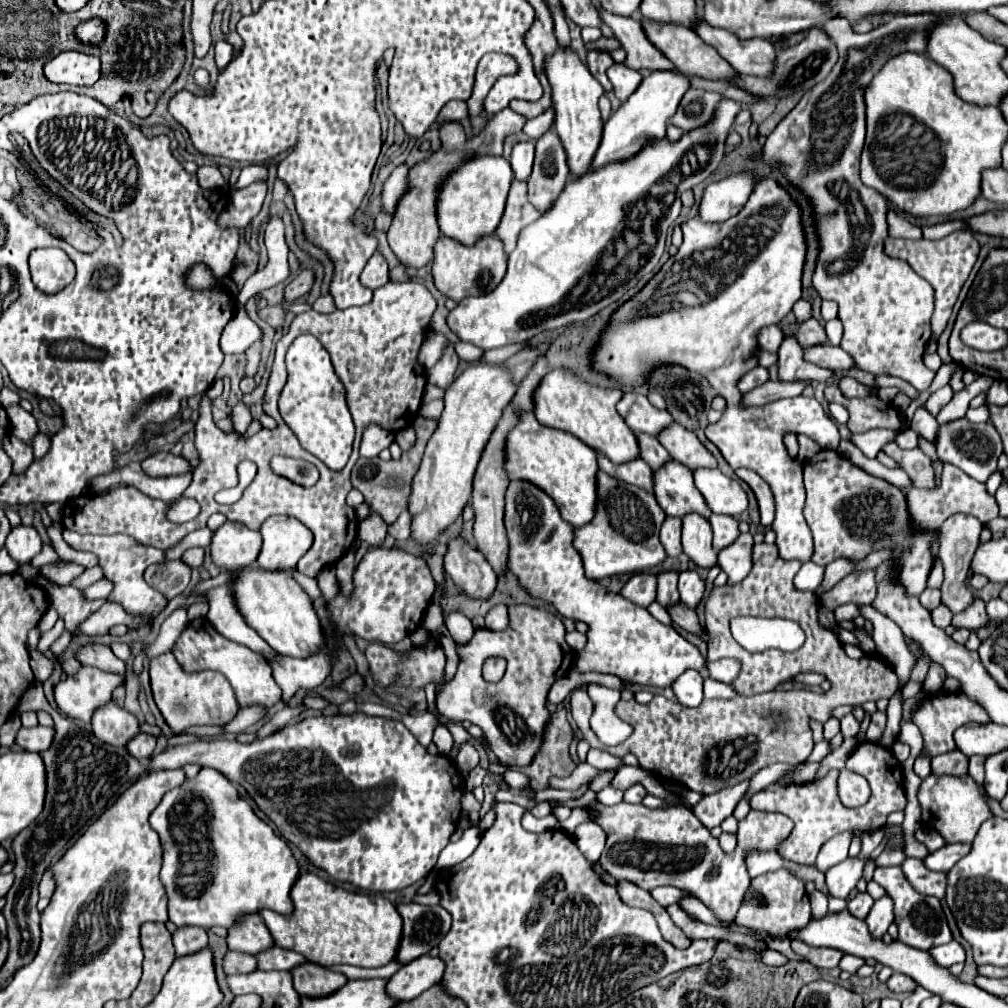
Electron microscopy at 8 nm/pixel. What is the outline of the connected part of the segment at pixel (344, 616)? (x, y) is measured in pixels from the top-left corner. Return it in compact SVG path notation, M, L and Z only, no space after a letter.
M372 548L354 570L354 596L344 598L340 594L334 602L328 602L328 610L340 634L356 634L370 642L394 644L420 626L432 594L434 578L422 558L400 550Z

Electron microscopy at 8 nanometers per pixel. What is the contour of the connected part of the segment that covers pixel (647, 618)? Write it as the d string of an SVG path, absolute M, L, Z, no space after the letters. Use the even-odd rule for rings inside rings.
M512 480L505 493L504 525L509 541L508 567L518 576L522 588L532 598L552 604L558 614L588 624L586 646L576 652L572 670L616 674L632 684L658 688L670 686L688 668L708 678L696 646L686 642L672 626L654 620L646 608L630 604L622 594L610 592L584 574L582 556L572 544L574 526L562 520L554 500L542 488L526 480ZM522 516L528 516L524 530Z

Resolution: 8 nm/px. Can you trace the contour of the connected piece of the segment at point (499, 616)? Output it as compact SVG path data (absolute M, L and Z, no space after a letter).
M494 606L486 614L486 628L488 630L506 630L508 628L508 608L506 606Z

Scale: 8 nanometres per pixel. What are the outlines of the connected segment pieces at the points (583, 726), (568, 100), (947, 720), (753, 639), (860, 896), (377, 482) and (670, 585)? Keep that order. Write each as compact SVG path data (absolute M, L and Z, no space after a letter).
M576 688L576 690L572 692L570 710L572 710L572 718L574 718L574 722L578 724L584 740L586 740L592 748L596 748L596 736L594 736L594 732L590 730L590 724L588 724L592 712L594 712L594 702L592 702L592 698L588 696L588 692L586 692L584 688Z
M558 48L550 58L546 58L546 76L552 86L552 102L556 110L554 130L566 150L568 168L574 178L584 176L594 160L594 154L602 140L602 118L598 110L598 98L604 94L600 82L588 72L572 48Z
M962 692L930 696L928 700L922 702L922 706L916 710L916 714L912 718L912 722L920 728L920 732L924 736L924 752L928 756L936 756L936 754L944 754L944 752L954 750L952 732L968 722L984 722L984 720L990 722L986 712L982 712L982 708L978 708L978 704L974 704L968 696L962 696Z
M738 616L730 621L733 638L750 652L763 652L766 648L796 650L804 642L804 632L790 620L764 620L752 616Z
M858 892L852 900L848 900L848 912L854 914L856 918L864 920L868 916L872 904L874 904L874 898L868 892Z
M416 418L414 430L416 430L416 444L408 452L402 454L400 462L382 462L380 458L370 458L370 460L360 458L352 468L352 486L364 494L364 500L372 506L374 512L380 512L384 522L388 524L392 524L400 516L400 512L406 510L406 496L410 494L410 480L414 478L414 472L420 464L428 438L436 430L436 420Z
M664 572L658 574L658 602L664 608L672 608L680 602L678 590L676 590L676 582L678 582L678 572Z

